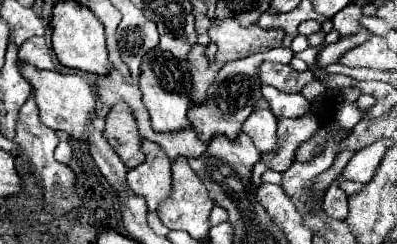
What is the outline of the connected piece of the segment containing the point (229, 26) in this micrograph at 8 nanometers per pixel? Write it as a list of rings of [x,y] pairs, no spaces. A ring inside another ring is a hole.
[[[234,18],[214,20],[208,32],[212,42],[218,46],[216,62],[220,64],[276,48],[284,38],[282,30],[264,30],[258,24],[242,28]]]

